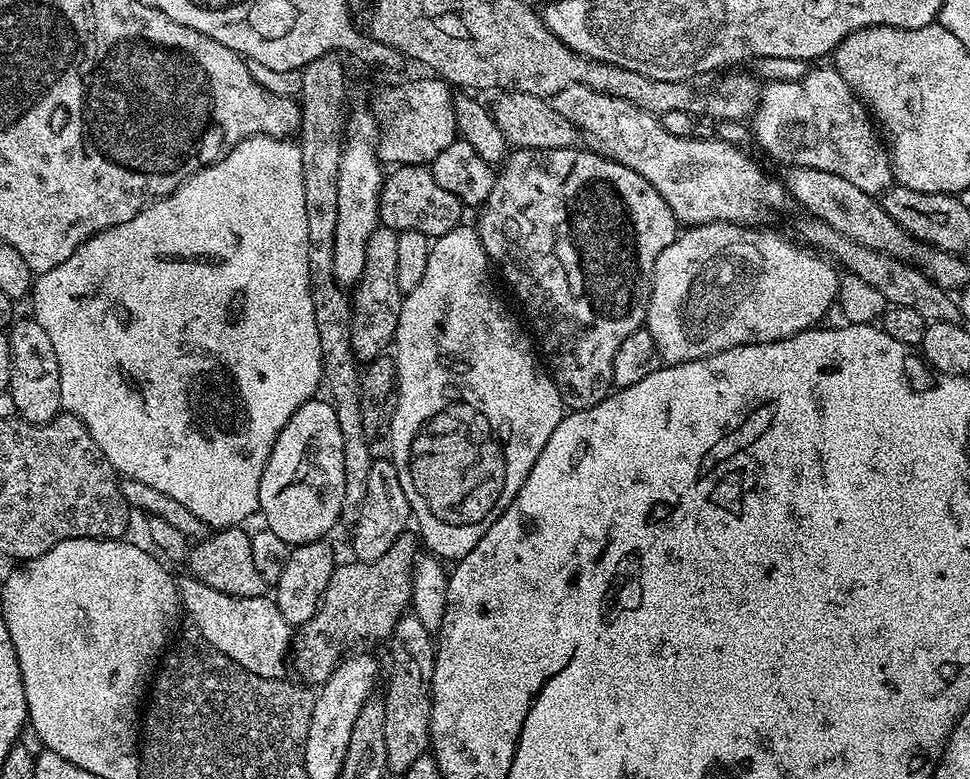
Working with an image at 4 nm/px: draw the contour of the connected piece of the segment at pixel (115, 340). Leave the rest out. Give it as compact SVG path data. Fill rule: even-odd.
M252 136L249 140L243 140L238 146L231 148L221 160L214 164L209 164L201 172L196 172L190 179L179 184L168 196L163 196L160 200L154 200L147 208L143 208L130 222L122 222L113 228L107 228L105 232L99 232L97 236L90 237L66 262L61 262L59 266L54 266L54 270L46 270L35 277L30 301L32 300L31 315L46 330L50 343L54 346L54 354L58 358L58 374L62 378L62 402L61 409L65 413L77 416L90 430L94 442L106 454L106 458L111 462L121 477L146 482L146 486L154 486L154 490L162 490L162 494L170 494L174 502L182 502L186 510L196 514L203 524L212 530L223 530L233 526L243 525L243 520L248 520L253 515L257 515L260 507L258 498L258 486L262 482L262 470L266 470L266 462L274 450L274 442L278 434L290 422L294 410L302 406L306 401L313 399L317 395L316 391L321 391L324 378L324 363L322 362L322 346L318 342L318 322L314 322L314 302L310 294L310 258L308 257L308 235L306 234L306 194L302 190L302 150L299 143L293 142L288 138L277 138L275 136Z

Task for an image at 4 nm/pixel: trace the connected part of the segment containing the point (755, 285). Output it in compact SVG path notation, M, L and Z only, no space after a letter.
M697 224L685 227L676 240L658 254L652 275L646 327L658 345L661 361L665 365L685 364L734 346L785 340L817 327L823 321L820 319L831 308L833 311L837 303L840 276L823 255L796 244L776 232L767 232L764 226Z

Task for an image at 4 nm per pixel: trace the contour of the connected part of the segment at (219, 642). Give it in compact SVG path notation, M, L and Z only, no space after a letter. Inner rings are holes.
M191 574L177 579L174 584L180 591L180 607L192 619L192 624L199 636L206 638L210 646L222 650L226 658L238 662L250 674L258 674L262 678L281 679L285 675L284 659L289 659L290 645L294 640L293 625L282 618L282 610L278 610L275 599L271 595L254 598L238 598L230 594L222 594L222 590L214 590Z

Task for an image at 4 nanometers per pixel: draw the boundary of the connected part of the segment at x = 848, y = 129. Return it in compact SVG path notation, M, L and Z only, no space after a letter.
M813 67L800 81L765 83L760 94L760 104L756 107L754 123L755 143L760 143L761 150L769 152L774 159L785 160L785 165L832 171L871 194L883 194L893 187L892 157L885 141L874 127L869 109L852 91L851 86L837 74L835 67Z

